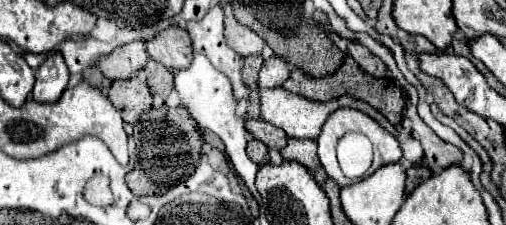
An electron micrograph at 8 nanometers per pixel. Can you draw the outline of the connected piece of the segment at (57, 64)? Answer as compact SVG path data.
M61 53L49 55L41 67L35 71L35 87L33 99L39 103L55 103L65 91L69 81L69 71L61 61Z

